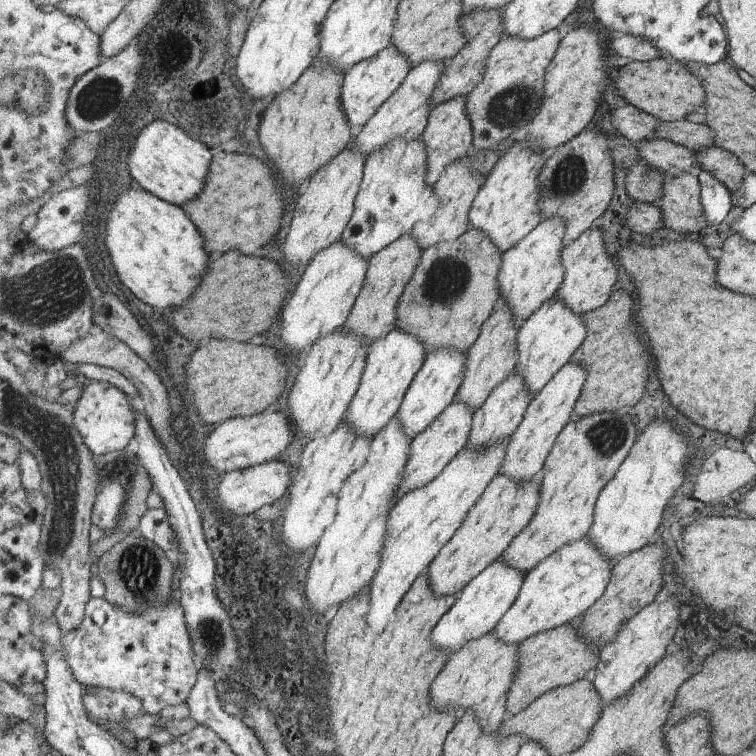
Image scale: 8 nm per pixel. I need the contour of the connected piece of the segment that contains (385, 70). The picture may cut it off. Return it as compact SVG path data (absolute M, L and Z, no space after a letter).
M391 44L377 56L355 64L346 73L341 101L347 116L346 119L349 120L355 134L358 135L363 126L379 112L379 108L401 88L401 84L405 82L413 69L409 56L403 54L395 44Z

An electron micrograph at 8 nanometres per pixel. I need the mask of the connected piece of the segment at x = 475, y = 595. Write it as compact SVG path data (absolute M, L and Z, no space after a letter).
M503 557L487 566L477 578L469 584L458 595L457 602L446 612L433 631L431 638L437 649L451 650L455 654L463 646L467 646L471 640L477 640L492 632L498 626L503 616L511 610L511 606L517 602L521 587L525 582L527 572L513 568L503 562Z

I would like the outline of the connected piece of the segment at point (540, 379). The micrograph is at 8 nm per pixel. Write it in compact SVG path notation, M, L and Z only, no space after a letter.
M558 297L547 300L534 315L522 323L516 370L521 376L525 376L525 382L533 394L543 390L553 380L555 374L570 362L575 352L582 347L587 335L584 316L573 312Z

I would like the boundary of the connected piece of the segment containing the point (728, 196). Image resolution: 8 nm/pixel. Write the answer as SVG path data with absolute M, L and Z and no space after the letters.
M698 171L698 178L702 188L703 212L711 225L721 224L729 216L731 206L734 205L732 192L725 182L721 182L707 171Z

